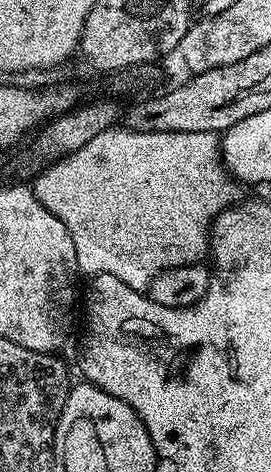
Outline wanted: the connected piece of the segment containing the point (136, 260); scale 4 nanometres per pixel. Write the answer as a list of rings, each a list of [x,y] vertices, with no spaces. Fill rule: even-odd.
[[[114,126],[99,134],[99,138],[91,138],[91,142],[83,146],[83,150],[75,150],[70,156],[52,161],[38,172],[41,173],[38,174],[37,181],[32,181],[31,184],[33,193],[39,198],[39,202],[43,202],[43,206],[47,206],[47,210],[51,210],[51,214],[59,218],[59,222],[63,222],[63,226],[67,226],[67,234],[71,234],[71,242],[75,242],[78,273],[85,275],[86,272],[86,277],[89,278],[107,274],[116,283],[118,280],[129,288],[141,288],[141,290],[148,289],[149,283],[165,270],[202,263],[209,252],[213,219],[231,204],[231,200],[221,196],[221,187],[225,184],[227,169],[221,158],[221,136],[216,132],[133,132],[124,126]]]

